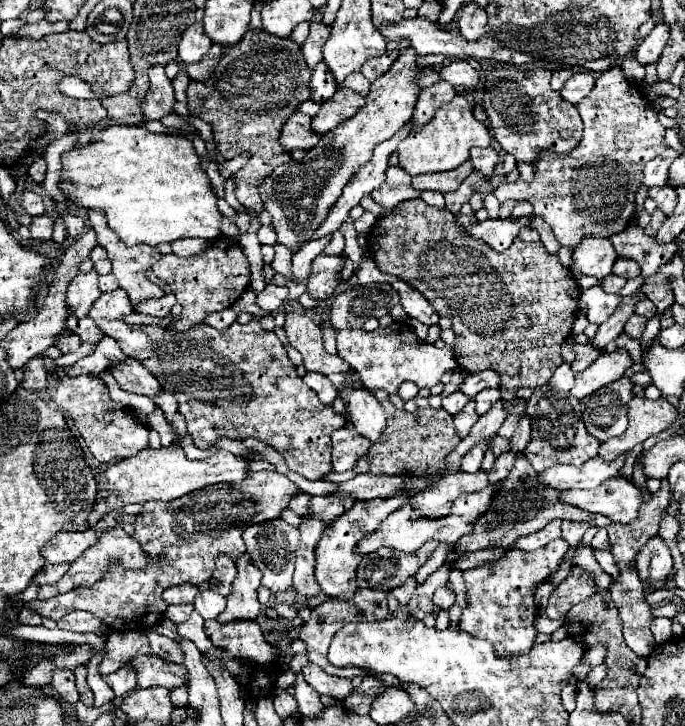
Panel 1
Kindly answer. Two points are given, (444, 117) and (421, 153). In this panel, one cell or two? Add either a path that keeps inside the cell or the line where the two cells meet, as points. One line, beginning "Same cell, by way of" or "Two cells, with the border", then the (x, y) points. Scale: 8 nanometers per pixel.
Same cell, by way of (440, 136)

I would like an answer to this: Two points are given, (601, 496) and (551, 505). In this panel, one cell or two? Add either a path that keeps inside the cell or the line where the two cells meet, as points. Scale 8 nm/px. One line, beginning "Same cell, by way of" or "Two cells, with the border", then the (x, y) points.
Two cells, with the border (561, 491), (560, 499), (565, 504), (570, 504), (590, 513), (602, 514), (610, 518), (612, 522)

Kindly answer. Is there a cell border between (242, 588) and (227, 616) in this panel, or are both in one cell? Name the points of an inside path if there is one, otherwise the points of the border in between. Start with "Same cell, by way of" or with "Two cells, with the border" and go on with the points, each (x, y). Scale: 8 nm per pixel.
Same cell, by way of (238, 593)

